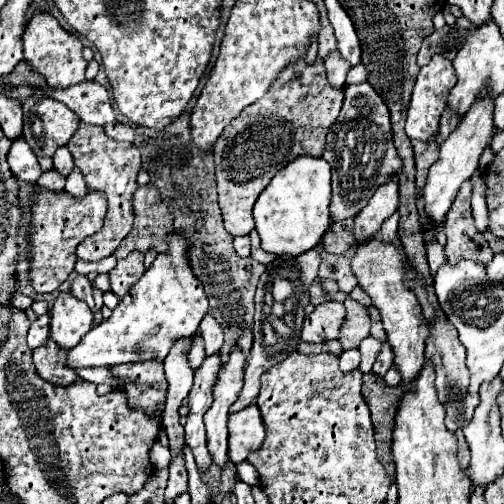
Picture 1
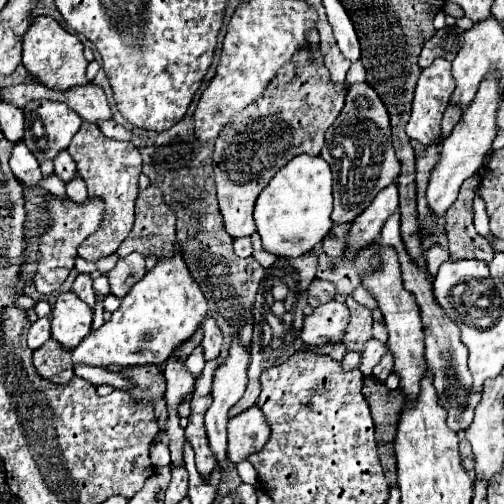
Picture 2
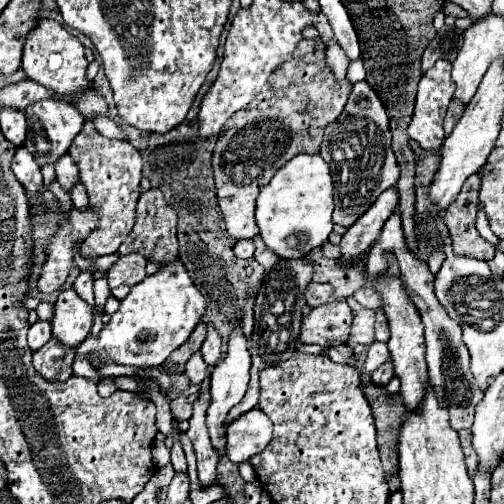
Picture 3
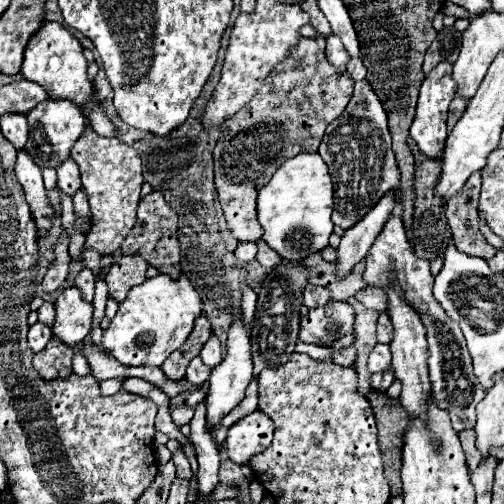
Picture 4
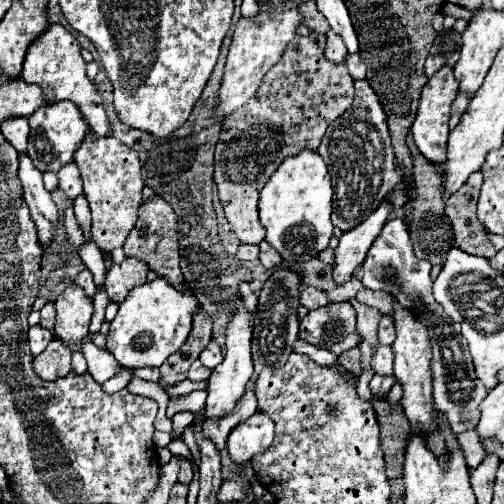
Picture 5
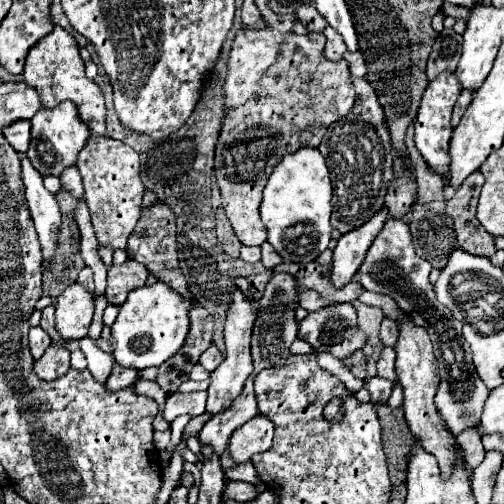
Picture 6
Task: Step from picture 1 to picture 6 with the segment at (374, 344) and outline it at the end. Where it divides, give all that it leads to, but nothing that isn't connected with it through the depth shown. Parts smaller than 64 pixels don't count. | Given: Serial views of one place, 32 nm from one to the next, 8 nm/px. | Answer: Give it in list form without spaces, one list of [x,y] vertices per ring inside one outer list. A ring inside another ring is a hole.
[[[382,346],[382,352],[376,360],[376,368],[378,368],[378,376],[382,378],[390,378],[396,382],[396,372],[394,372],[394,358],[396,358],[396,352],[388,346]]]

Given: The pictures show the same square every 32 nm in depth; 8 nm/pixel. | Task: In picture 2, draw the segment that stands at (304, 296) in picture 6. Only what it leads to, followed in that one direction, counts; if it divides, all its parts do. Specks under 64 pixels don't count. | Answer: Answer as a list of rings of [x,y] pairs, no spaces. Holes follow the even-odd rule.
[[[314,280],[308,286],[308,304],[314,308],[332,300],[334,296],[336,296],[336,286],[328,280]]]

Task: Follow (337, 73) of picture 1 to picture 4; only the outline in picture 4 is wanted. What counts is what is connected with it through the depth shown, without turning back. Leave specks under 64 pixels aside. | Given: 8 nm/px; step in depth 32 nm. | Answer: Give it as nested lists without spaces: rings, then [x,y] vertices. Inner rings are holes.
[[[334,34],[328,38],[328,44],[326,44],[326,58],[328,58],[328,62],[330,62],[334,68],[338,68],[338,70],[346,68],[348,60],[350,60],[348,52],[342,48],[342,42],[340,42]]]

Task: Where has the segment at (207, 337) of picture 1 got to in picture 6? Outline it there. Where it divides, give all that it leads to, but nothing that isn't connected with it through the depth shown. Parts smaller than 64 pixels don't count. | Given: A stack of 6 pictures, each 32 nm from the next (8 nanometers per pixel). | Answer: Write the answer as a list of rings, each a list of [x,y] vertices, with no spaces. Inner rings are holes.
[[[210,344],[208,350],[200,356],[200,364],[202,364],[206,370],[210,370],[210,372],[212,372],[222,360],[224,360],[224,356],[222,356],[222,352],[218,350],[216,344]]]

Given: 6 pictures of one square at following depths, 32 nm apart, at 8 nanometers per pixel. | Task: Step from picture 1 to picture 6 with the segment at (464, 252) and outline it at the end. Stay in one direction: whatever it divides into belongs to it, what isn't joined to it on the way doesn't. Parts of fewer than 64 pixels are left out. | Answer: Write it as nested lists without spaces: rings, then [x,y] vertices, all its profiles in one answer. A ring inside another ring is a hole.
[[[482,172],[470,174],[464,184],[454,192],[454,196],[446,204],[448,216],[454,220],[458,246],[474,256],[490,258],[496,252],[492,234],[488,234],[476,218],[476,204],[480,196],[480,188],[484,184]]]

